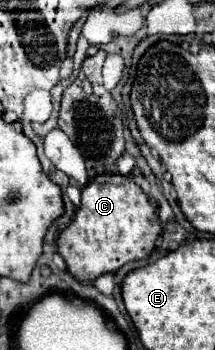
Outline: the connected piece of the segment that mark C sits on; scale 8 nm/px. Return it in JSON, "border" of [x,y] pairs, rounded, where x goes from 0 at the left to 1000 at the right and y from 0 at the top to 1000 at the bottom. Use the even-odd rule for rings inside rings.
{"border":[[[474,494],[381,534],[381,580],[326,643],[279,666],[260,700],[326,786],[363,803],[428,809],[456,786],[530,780],[595,746],[679,740],[707,723],[744,660],[735,614],[670,546],[605,506]]]}

